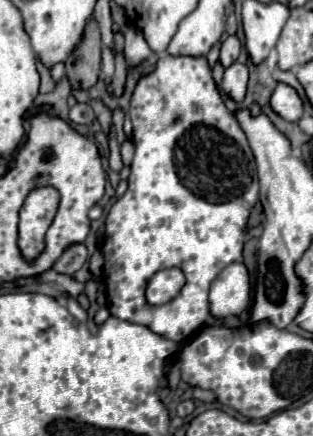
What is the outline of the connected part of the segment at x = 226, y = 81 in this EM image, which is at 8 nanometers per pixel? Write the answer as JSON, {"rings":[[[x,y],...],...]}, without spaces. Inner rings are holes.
{"rings":[[[233,62],[223,76],[223,90],[235,100],[241,102],[245,98],[245,90],[247,90],[247,80],[249,80],[249,70],[245,64]]]}

